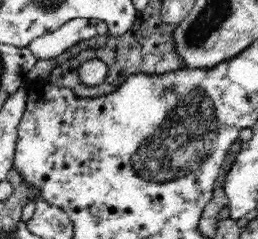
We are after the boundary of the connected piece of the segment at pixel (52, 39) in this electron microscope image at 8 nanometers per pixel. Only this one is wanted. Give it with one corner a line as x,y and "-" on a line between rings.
76,18
52,33
33,39
28,46
37,60
54,59
81,41
106,34
107,29
102,20

